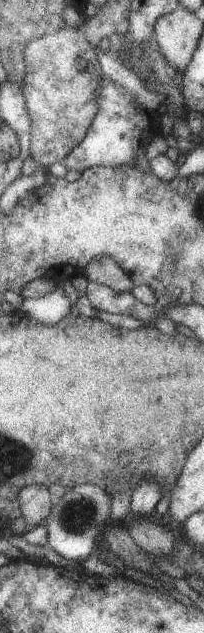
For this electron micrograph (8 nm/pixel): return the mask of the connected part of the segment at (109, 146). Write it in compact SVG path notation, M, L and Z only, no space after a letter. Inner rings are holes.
M105 76L101 77L95 100L99 109L90 128L80 144L66 155L62 163L67 170L73 169L78 172L93 166L134 165L134 153L137 151L144 153L145 143L149 138L145 126L147 121L145 109L126 93L126 89Z

